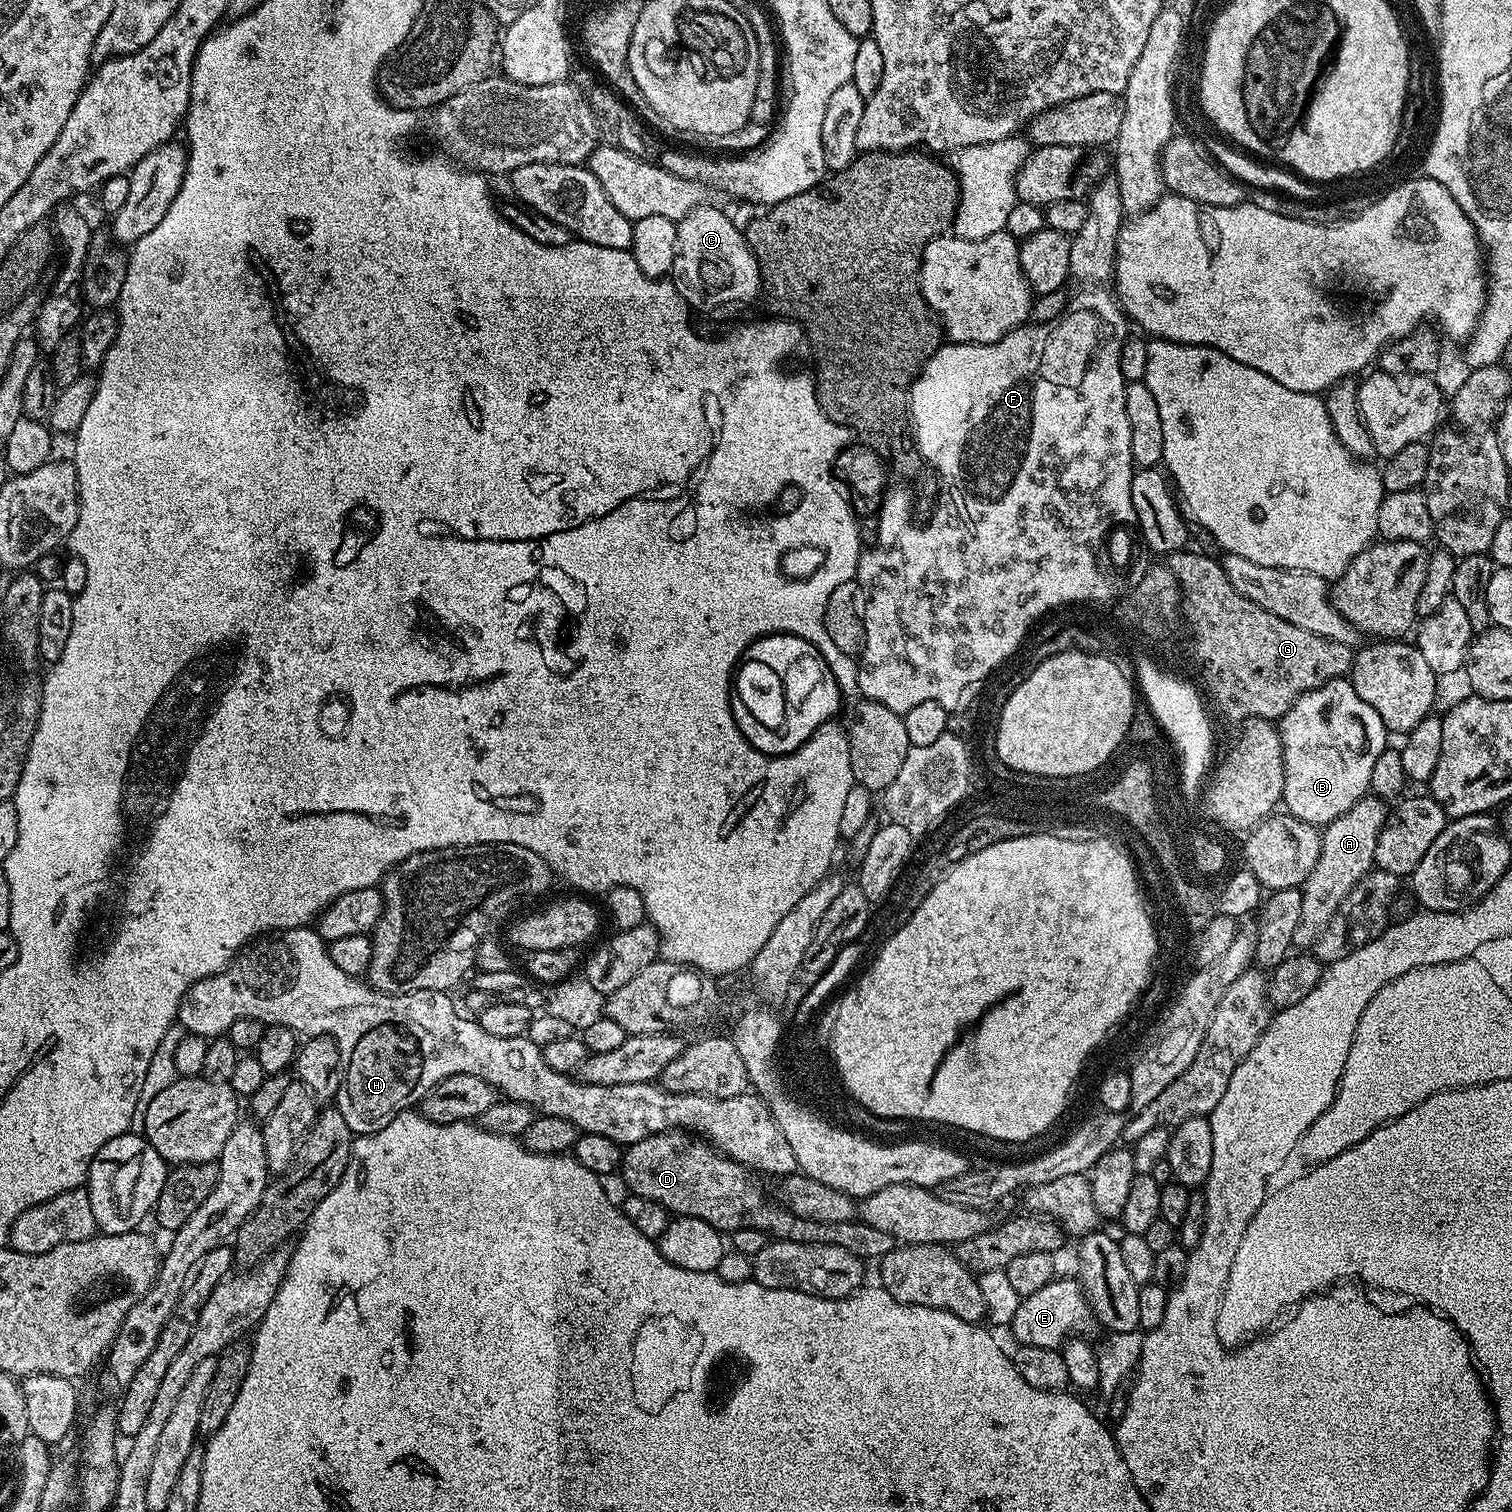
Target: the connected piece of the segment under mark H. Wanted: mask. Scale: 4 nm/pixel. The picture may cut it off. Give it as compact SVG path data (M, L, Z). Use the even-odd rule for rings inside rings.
M305 926L289 928L271 938L257 939L218 974L194 982L182 998L178 1022L188 1034L205 1038L227 1034L230 1026L234 1026L240 1018L254 1018L265 1026L286 1026L300 1038L329 1036L340 1051L342 1073L342 1090L336 1095L334 1104L342 1118L346 1118L348 1129L356 1136L369 1136L382 1130L382 1126L386 1126L386 1122L393 1120L399 1112L407 1112L419 1105L424 1095L438 1082L454 1074L474 1074L495 1086L501 1097L529 1104L541 1116L566 1118L566 1122L574 1122L581 1133L602 1134L602 1138L610 1138L621 1146L642 1142L642 1138L650 1138L654 1134L683 1130L707 1140L717 1152L757 1173L769 1172L775 1178L783 1178L797 1171L794 1150L790 1150L786 1134L782 1134L774 1122L772 1111L759 1096L745 1094L734 1098L714 1098L702 1094L674 1094L656 1082L630 1086L587 1084L575 1075L550 1070L541 1045L529 1040L527 1035L497 1038L495 1034L486 1034L479 1022L465 1015L457 1005L457 1009L452 1005L450 997L448 992L434 990L395 994L380 992L363 979L338 970L338 966L334 966L334 958L330 958L328 953L328 944L318 935L315 927Z

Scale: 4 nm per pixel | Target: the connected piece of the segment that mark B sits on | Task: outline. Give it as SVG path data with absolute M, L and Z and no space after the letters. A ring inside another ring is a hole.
M1351 679L1331 680L1299 696L1278 721L1284 755L1284 794L1282 804L1287 815L1307 824L1323 826L1334 822L1370 792L1370 774L1374 762L1390 744L1390 733L1385 728L1378 710L1362 702Z

